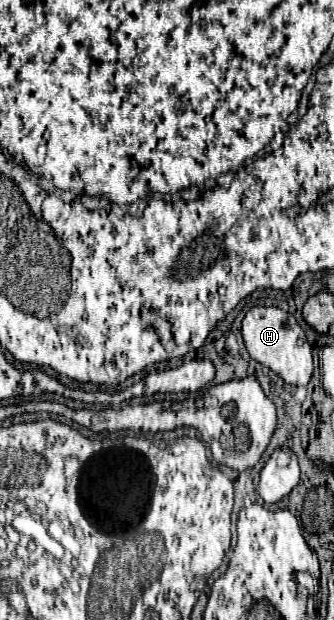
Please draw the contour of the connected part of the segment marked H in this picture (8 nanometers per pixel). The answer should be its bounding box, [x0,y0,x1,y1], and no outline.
[242,307,314,385]

